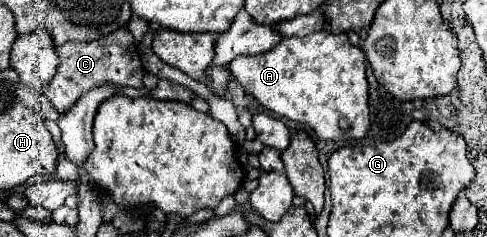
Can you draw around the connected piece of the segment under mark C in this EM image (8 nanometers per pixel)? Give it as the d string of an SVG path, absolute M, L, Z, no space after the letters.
M120 28L112 32L110 36L104 36L100 40L92 42L66 42L58 48L60 64L56 76L50 80L46 88L46 96L52 102L52 106L64 114L84 92L88 92L94 86L100 86L104 82L118 84L118 86L132 86L142 88L142 60L136 50L134 36L128 28Z

